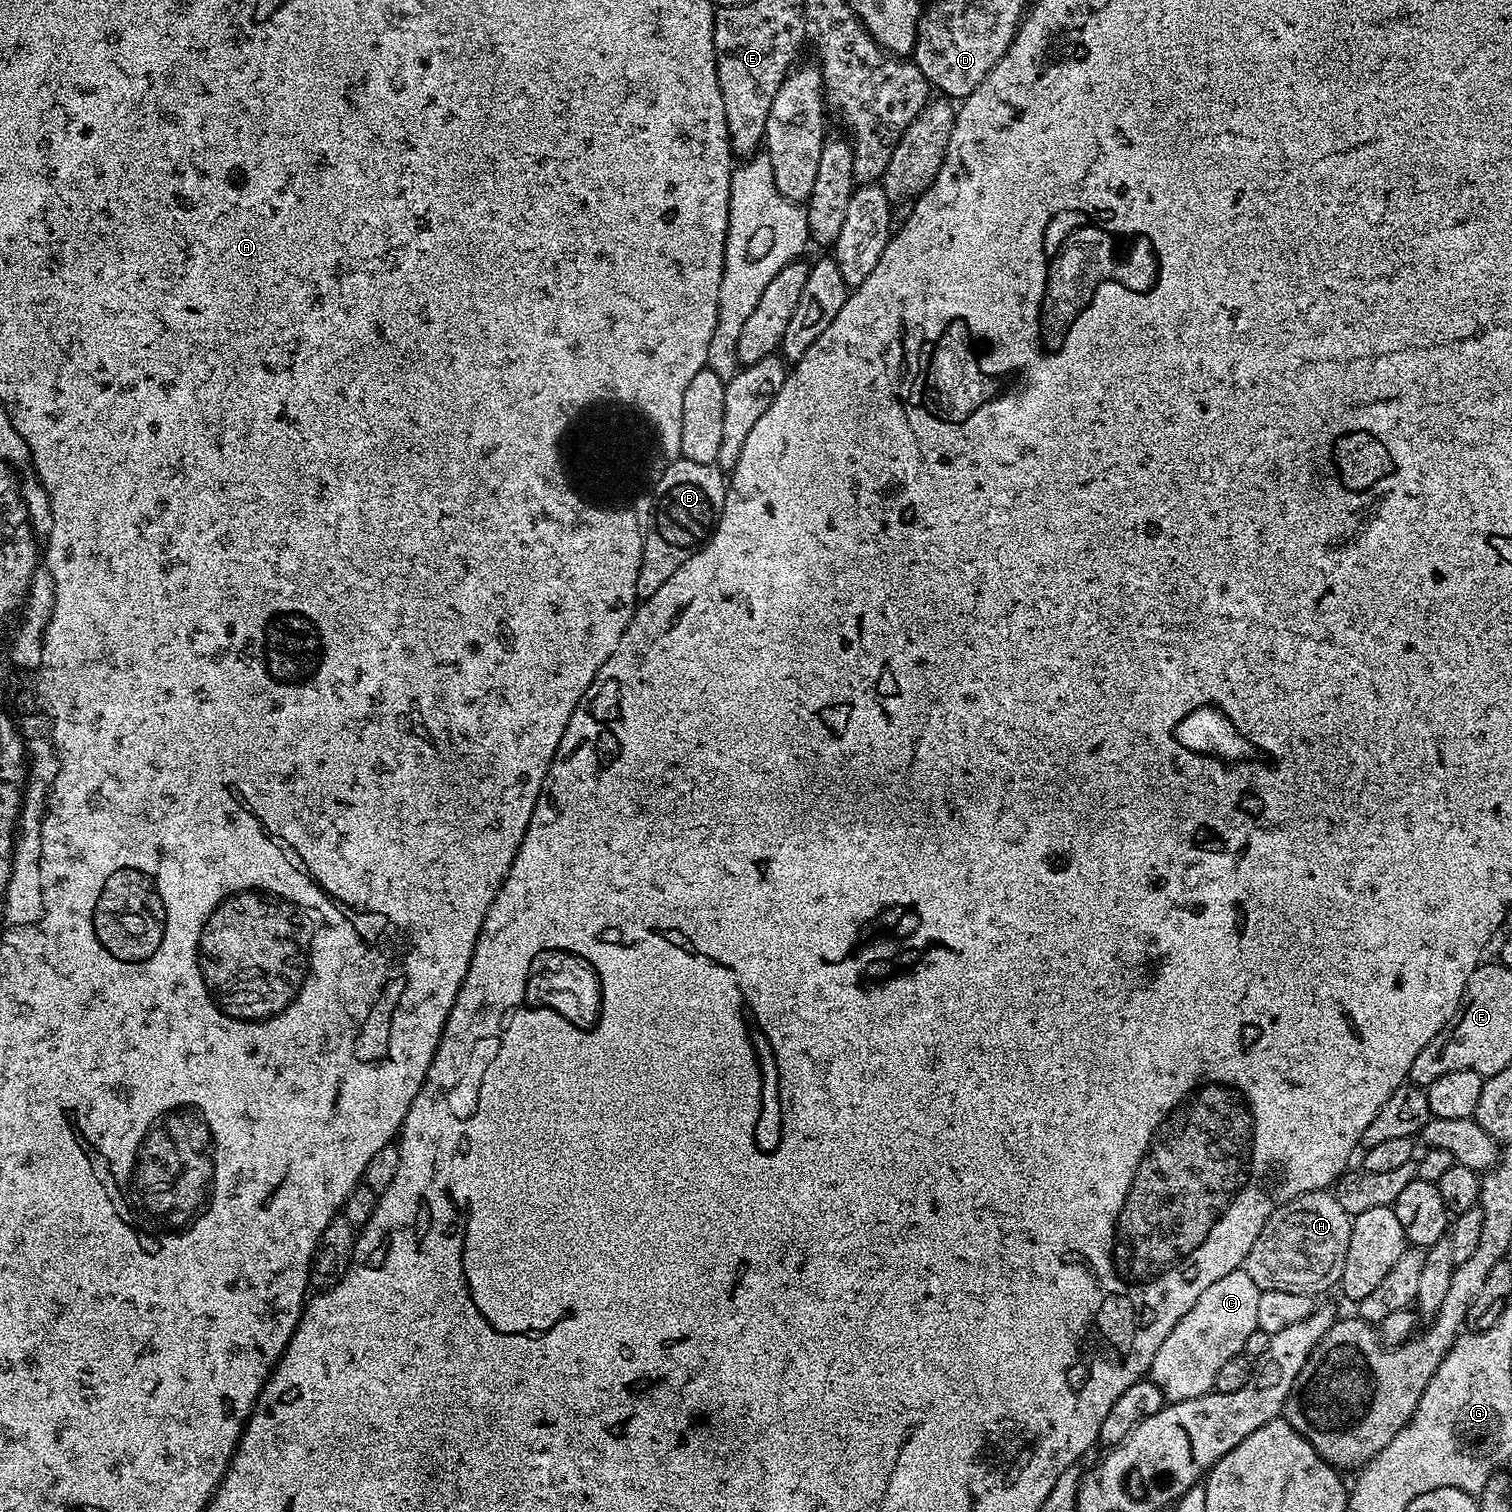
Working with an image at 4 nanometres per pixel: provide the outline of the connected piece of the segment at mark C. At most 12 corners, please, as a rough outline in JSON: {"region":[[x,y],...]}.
{"region":[[1236,1268],[1166,1334],[1150,1369],[1165,1401],[1214,1389],[1258,1322]]}

